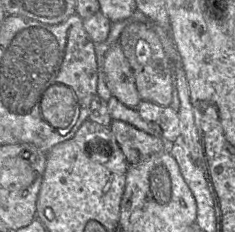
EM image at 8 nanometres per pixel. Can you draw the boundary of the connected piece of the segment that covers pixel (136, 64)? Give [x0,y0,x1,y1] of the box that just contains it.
[119,22,173,107]

